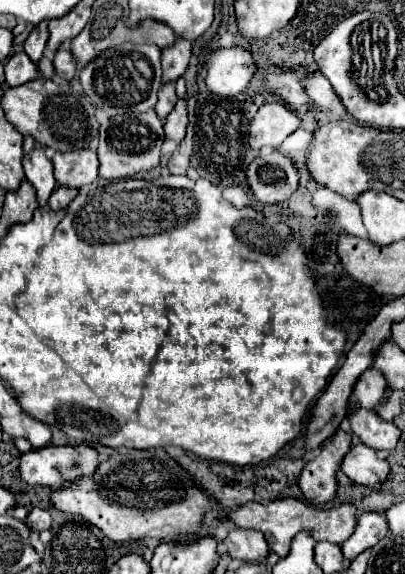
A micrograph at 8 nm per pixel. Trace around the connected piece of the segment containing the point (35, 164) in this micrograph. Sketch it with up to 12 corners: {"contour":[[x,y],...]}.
{"contour":[[45,147],[23,157],[25,177],[37,201],[47,207],[55,177]]}

